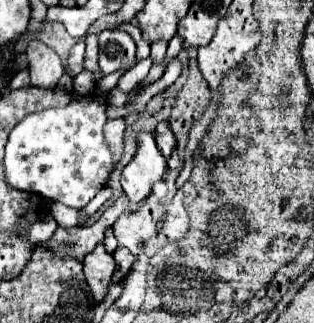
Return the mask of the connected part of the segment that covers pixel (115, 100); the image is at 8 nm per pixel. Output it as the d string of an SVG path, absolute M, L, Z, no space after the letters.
M138 84L129 93L122 92L117 86L115 86L107 96L107 103L111 106L121 107L127 103L128 99L138 90Z

